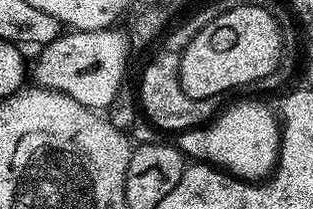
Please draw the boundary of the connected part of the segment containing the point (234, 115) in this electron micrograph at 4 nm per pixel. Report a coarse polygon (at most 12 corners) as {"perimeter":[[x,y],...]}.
{"perimeter":[[244,100],[179,133],[185,157],[239,179],[271,177],[281,121]]}

